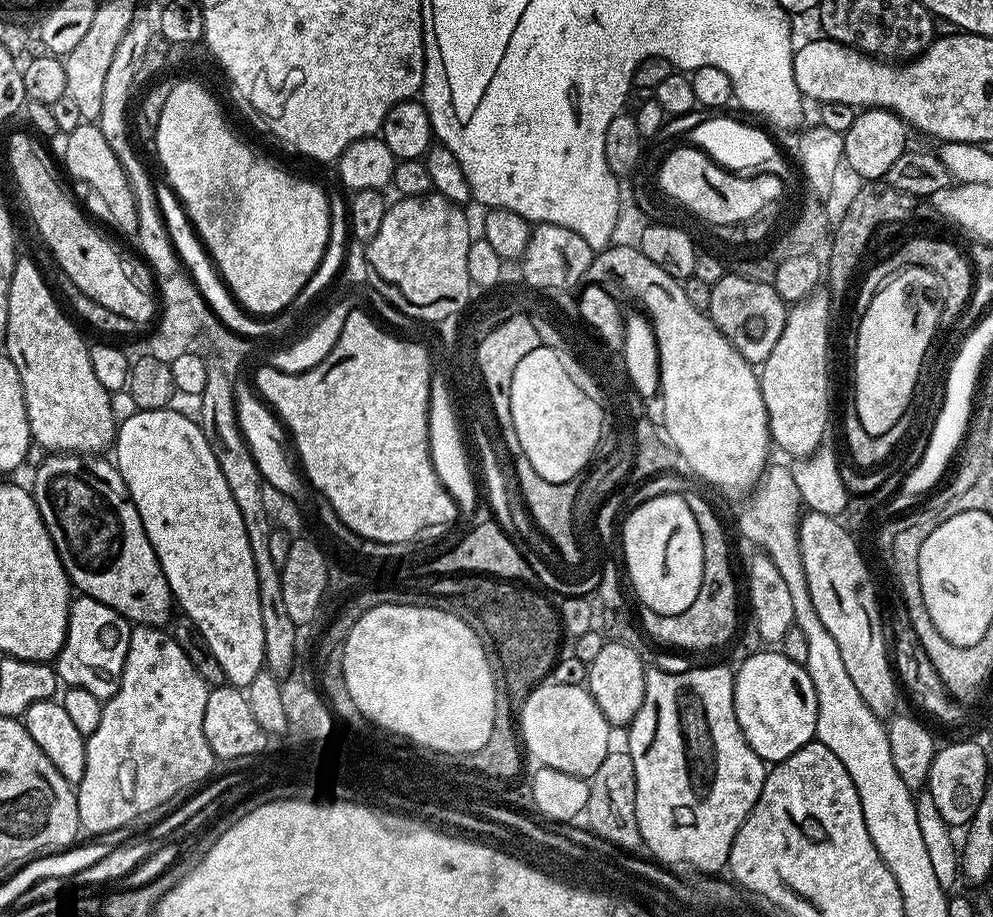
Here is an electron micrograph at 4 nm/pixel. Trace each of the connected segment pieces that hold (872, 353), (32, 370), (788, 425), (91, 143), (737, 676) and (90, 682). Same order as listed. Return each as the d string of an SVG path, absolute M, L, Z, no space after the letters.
M901 268L895 274L897 276L893 280L885 279L881 283L878 294L874 294L870 306L859 317L860 325L856 328L854 407L862 430L871 436L886 434L890 426L902 418L906 406L910 406L910 398L916 395L922 380L920 367L924 364L924 355L936 336L936 328L941 327L940 319L936 316L936 280L932 280L928 272L915 272L913 268Z
M17 259L7 279L10 298L6 301L8 313L2 320L6 330L2 348L14 362L18 378L22 378L33 441L52 454L100 454L103 448L111 449L118 421L112 409L112 393L98 382L94 366L90 366L89 341L84 341L68 321L69 313L60 309L34 261Z
M824 290L812 292L805 300L797 300L788 309L786 326L782 326L782 338L770 350L770 358L762 365L760 393L768 415L768 434L773 445L776 444L792 458L811 455L825 443L824 431L828 428L828 395L832 384L828 381L828 323L832 320L832 304L829 293Z
M82 122L78 130L67 133L64 144L64 168L76 180L89 184L96 191L98 199L104 203L112 220L128 234L136 231L136 208L134 194L131 193L130 182L127 181L126 170L110 150L109 143L102 136L102 130L96 122Z
M764 650L748 656L734 672L734 710L746 742L765 762L790 758L802 746L813 743L818 722L818 696L805 665L790 662L779 650Z
M77 595L68 605L66 638L54 661L59 683L86 690L102 702L110 699L120 685L132 629L133 625L129 620L110 610L110 606L89 596Z

